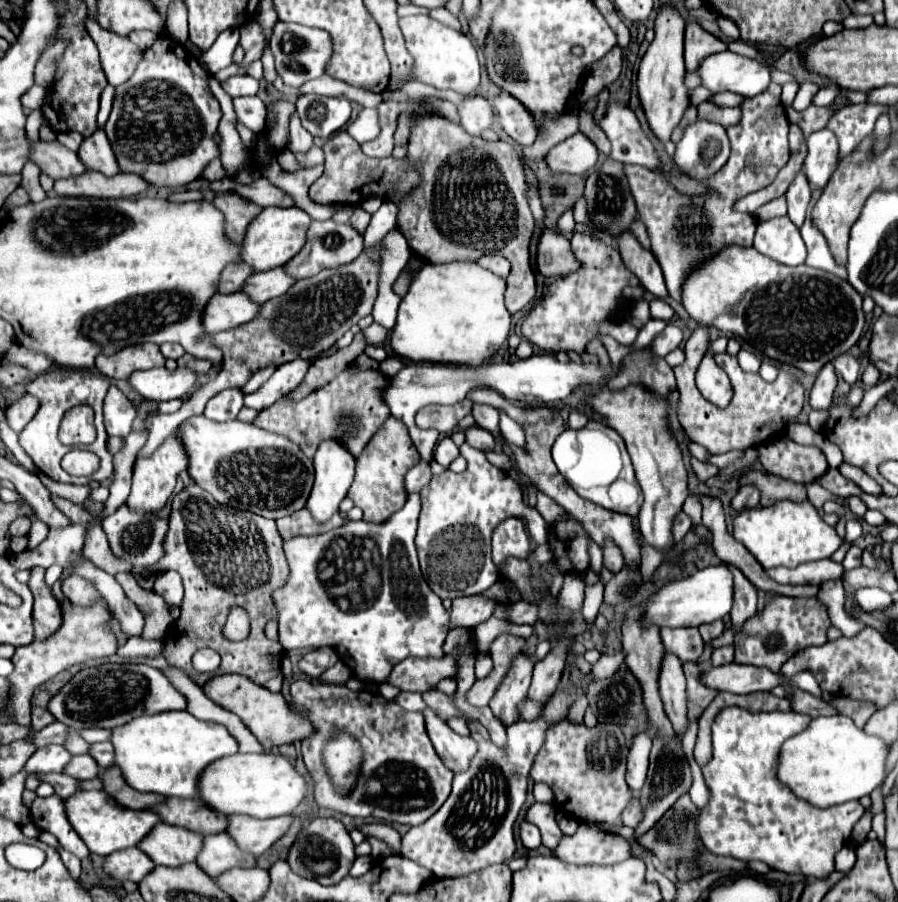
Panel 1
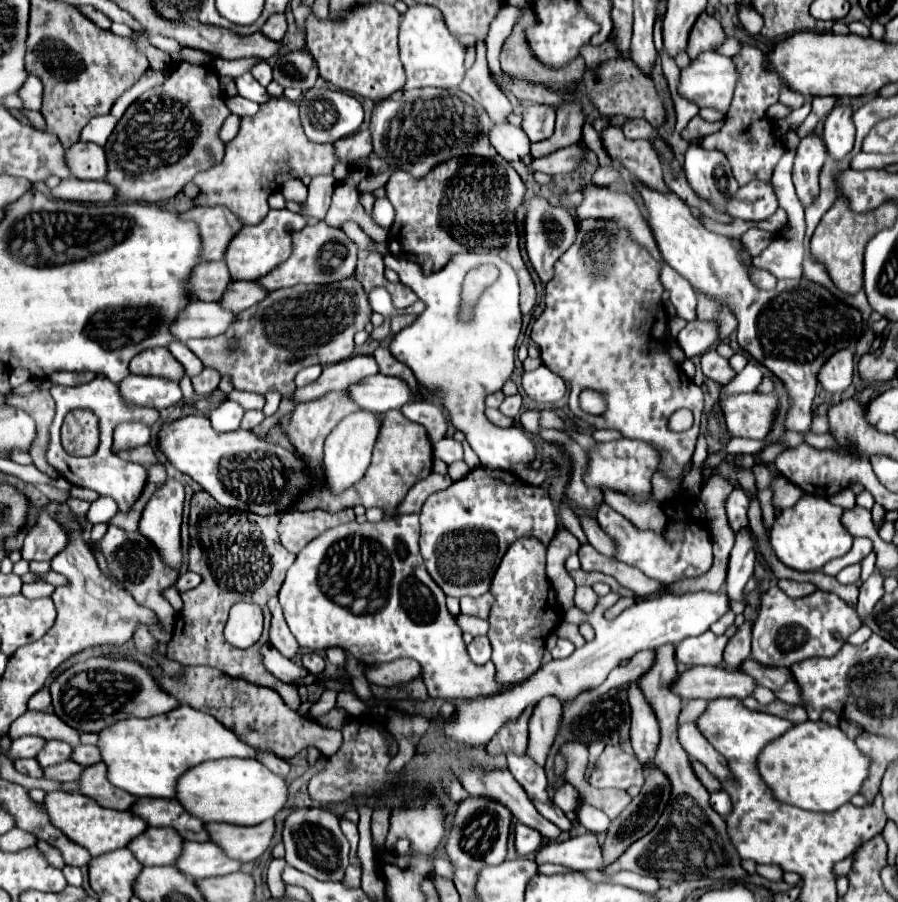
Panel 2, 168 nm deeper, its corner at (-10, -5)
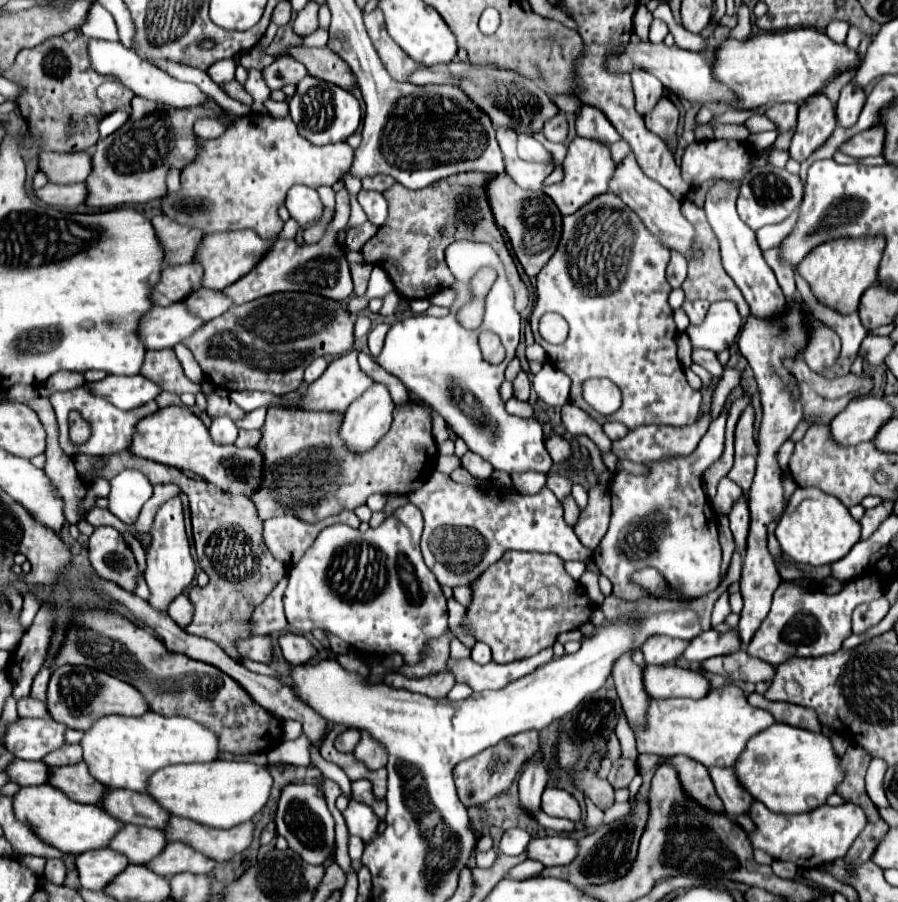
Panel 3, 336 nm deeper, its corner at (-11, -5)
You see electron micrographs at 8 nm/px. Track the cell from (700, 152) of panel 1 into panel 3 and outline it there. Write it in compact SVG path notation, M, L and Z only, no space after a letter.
M717 178L717 180L713 180L711 188L707 190L703 210L705 210L707 220L719 240L723 268L733 278L733 282L739 286L739 290L743 292L745 300L749 302L751 314L755 314L759 318L771 318L783 310L785 296L773 276L773 270L763 260L763 252L755 240L755 232L745 222L741 222L741 218L737 216L737 210L735 210L737 194L739 194L739 188L733 182Z

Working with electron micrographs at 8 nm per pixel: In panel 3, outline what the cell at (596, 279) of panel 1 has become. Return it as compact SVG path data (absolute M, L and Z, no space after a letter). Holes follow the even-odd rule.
M609 192L601 198L593 198L575 214L563 218L563 236L557 246L557 252L537 274L537 304L531 314L531 330L535 342L545 348L551 364L571 378L571 402L577 408L585 410L599 424L621 422L629 430L633 430L647 424L681 428L691 426L699 420L701 392L693 390L685 380L683 366L677 358L677 330L673 322L673 310L667 304L667 296L671 292L671 286L665 280L669 256L671 252L647 232L639 216L629 206L625 206L621 198ZM545 312L557 312L569 324L569 336L559 346L545 342L537 330L539 318ZM587 378L609 378L613 384L619 386L619 390L623 392L623 404L615 414L601 416L583 402L581 384Z

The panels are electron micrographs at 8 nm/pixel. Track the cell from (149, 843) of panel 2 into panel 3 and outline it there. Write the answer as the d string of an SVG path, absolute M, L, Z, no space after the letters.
M125 824L123 828L125 830L121 830L117 838L111 840L109 848L125 854L131 864L145 866L167 846L167 836L163 834L163 830L133 824Z

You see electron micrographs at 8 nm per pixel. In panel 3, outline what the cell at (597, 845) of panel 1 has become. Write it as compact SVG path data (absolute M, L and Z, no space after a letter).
M545 836L533 838L527 846L529 858L539 860L545 866L563 866L577 858L579 842L569 836Z

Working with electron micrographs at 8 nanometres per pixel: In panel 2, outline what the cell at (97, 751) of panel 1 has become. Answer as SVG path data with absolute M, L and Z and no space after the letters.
M78 744L78 746L72 748L70 760L78 762L80 766L96 764L96 762L100 762L100 750L96 750L96 746L84 746L84 744Z

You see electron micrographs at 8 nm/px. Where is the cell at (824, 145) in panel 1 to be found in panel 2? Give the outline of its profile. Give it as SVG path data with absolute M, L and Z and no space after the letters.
M850 104L836 106L828 114L828 118L824 122L824 132L822 132L828 154L832 158L846 156L854 146L854 132L856 132L856 128L852 122L852 106Z

